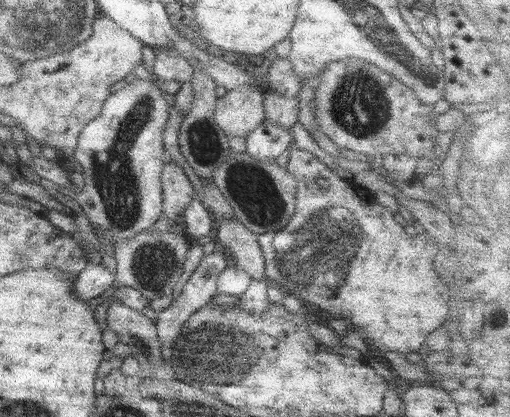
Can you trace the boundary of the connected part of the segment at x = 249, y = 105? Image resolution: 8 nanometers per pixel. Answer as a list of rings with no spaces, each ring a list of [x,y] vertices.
[[[243,83],[216,99],[214,122],[226,137],[245,138],[264,120],[263,92],[259,86]]]

